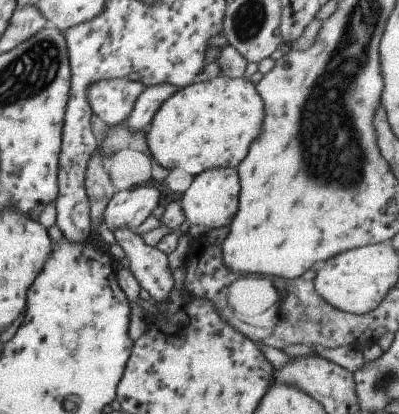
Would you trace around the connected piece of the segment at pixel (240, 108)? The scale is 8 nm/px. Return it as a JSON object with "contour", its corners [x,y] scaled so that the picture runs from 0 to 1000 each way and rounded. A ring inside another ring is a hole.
{"contour":[[[546,181],[499,203],[479,203],[446,215],[426,232],[386,275],[381,292],[361,314],[366,350],[376,377],[406,406],[451,406],[481,428],[531,406],[591,406],[602,386],[617,377],[627,343],[654,324],[662,283],[659,249],[644,227],[637,203],[609,188]]]}

